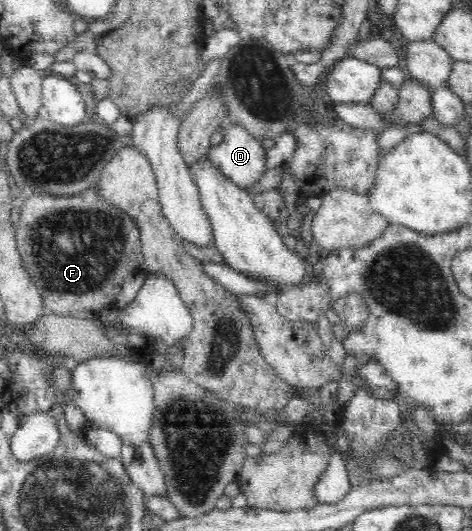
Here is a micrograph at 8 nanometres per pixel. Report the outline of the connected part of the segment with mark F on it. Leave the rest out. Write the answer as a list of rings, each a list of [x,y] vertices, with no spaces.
[[[88,188],[72,196],[50,196],[47,193],[18,201],[20,206],[17,229],[17,250],[22,266],[33,278],[47,312],[64,316],[85,317],[102,308],[114,306],[114,298],[122,289],[125,277],[143,265],[143,249],[138,223],[130,214],[103,202],[100,192]]]

